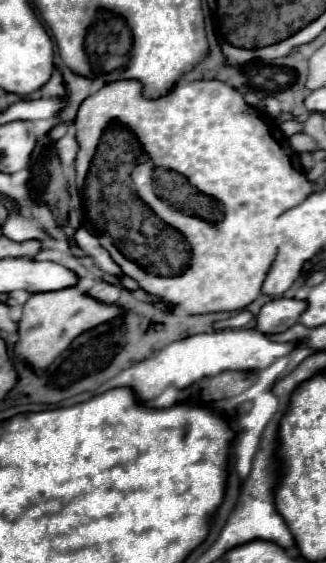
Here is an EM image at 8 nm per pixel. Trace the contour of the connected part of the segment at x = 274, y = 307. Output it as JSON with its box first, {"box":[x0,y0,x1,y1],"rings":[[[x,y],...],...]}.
{"box":[257,299,307,333],"rings":[[[273,299],[265,303],[257,315],[257,329],[261,333],[283,333],[297,323],[299,315],[307,309],[307,301],[297,299]]]}

